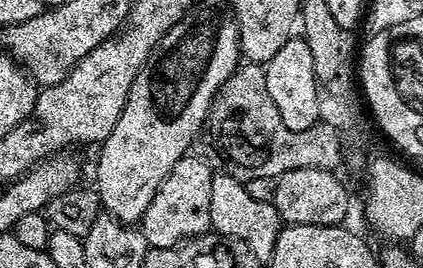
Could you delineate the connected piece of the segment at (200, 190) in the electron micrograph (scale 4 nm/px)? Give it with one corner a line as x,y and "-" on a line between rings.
187,153
177,162
160,184
156,196
152,196
152,204
148,204
148,212
142,217
140,229
147,247
155,250
172,248
191,238
200,238
211,229
214,175
210,163
197,153

